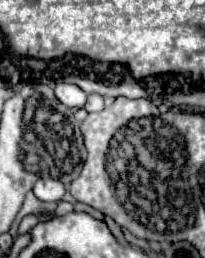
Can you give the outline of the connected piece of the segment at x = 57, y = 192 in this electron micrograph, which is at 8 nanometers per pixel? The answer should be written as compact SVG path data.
M40 179L34 185L34 195L40 201L60 201L64 197L64 185L56 179Z

